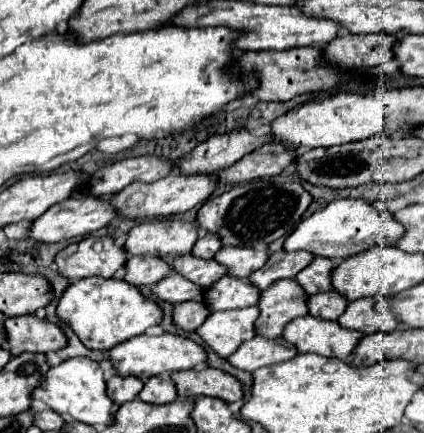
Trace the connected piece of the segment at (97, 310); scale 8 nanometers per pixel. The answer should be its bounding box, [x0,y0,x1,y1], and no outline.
[57,278,161,350]

